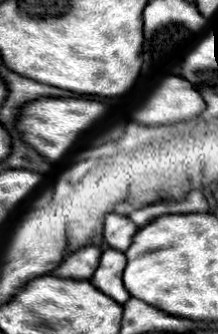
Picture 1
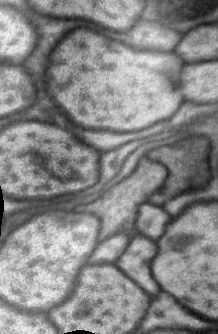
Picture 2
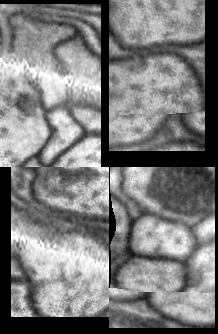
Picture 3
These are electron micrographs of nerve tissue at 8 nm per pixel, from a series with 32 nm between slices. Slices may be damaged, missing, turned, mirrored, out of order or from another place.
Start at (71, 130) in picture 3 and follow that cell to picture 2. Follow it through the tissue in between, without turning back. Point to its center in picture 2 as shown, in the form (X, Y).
(134, 263)

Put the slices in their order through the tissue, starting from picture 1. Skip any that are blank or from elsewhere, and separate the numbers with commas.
1, 2, 3

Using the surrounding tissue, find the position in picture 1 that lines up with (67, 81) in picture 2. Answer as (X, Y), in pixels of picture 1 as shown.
(59, 138)

